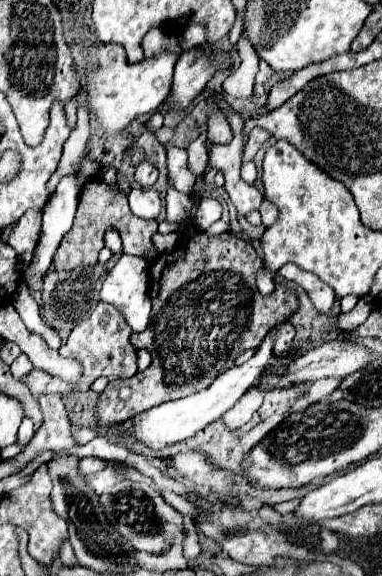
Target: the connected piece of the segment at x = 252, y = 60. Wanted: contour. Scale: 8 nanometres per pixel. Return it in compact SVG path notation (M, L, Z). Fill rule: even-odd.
M245 37L239 39L239 57L241 57L241 65L235 73L231 73L225 79L223 91L235 99L249 99L253 93L253 81L257 75L259 57L257 57L253 45Z

